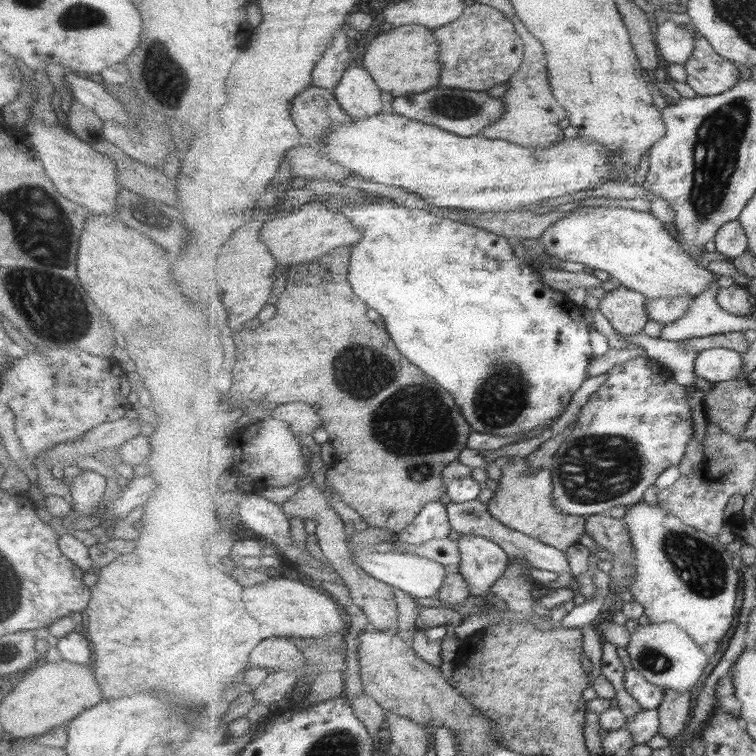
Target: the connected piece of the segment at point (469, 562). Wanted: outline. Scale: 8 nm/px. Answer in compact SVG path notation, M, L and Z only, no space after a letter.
M463 534L457 541L460 546L459 573L468 583L470 596L491 595L495 582L504 578L511 557L500 544L485 536Z

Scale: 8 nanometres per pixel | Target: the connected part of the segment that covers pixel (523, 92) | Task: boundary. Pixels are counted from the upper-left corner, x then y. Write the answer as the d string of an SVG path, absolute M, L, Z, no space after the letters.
M516 14L512 17L512 21L515 22L516 30L526 43L524 61L518 72L507 83L508 90L502 96L506 112L496 124L483 130L481 134L487 138L501 139L533 150L550 148L566 139L563 130L559 128L559 122L568 118L569 114L566 108L561 107L561 104L555 99L543 43L531 34L525 23Z

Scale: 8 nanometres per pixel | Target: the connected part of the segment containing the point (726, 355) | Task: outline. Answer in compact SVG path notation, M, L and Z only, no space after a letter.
M728 348L703 350L699 352L696 361L696 375L710 383L739 379L744 369L743 354Z

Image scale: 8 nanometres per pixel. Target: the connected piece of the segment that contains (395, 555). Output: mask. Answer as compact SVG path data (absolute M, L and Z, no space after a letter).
M354 549L352 552L356 564L359 564L360 568L363 568L370 576L415 597L437 598L449 574L445 565L415 553L403 551L363 552L363 550Z

